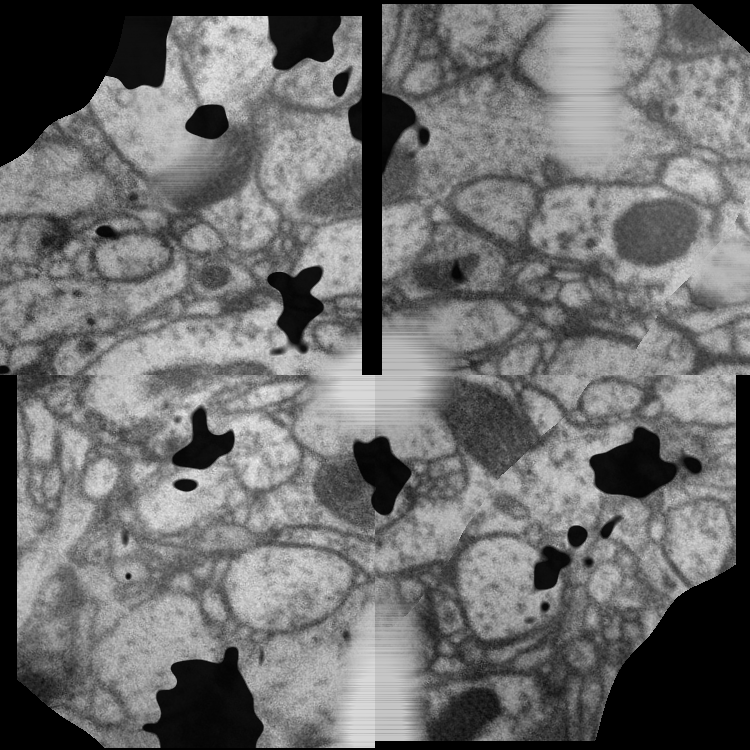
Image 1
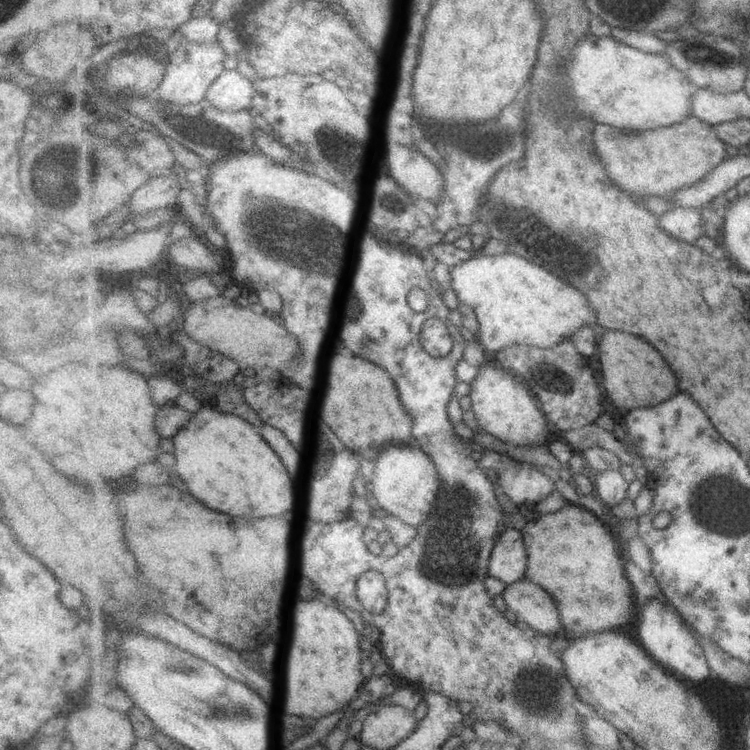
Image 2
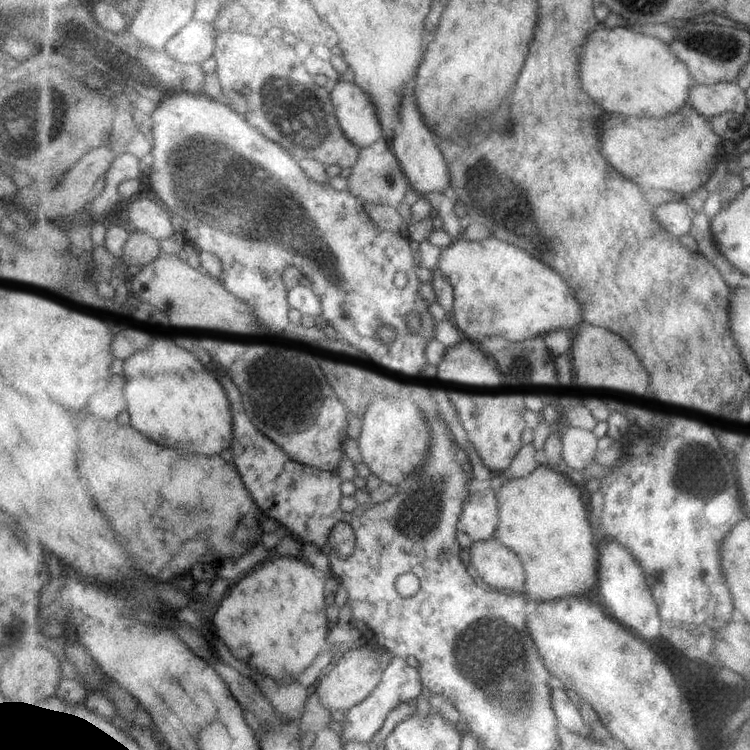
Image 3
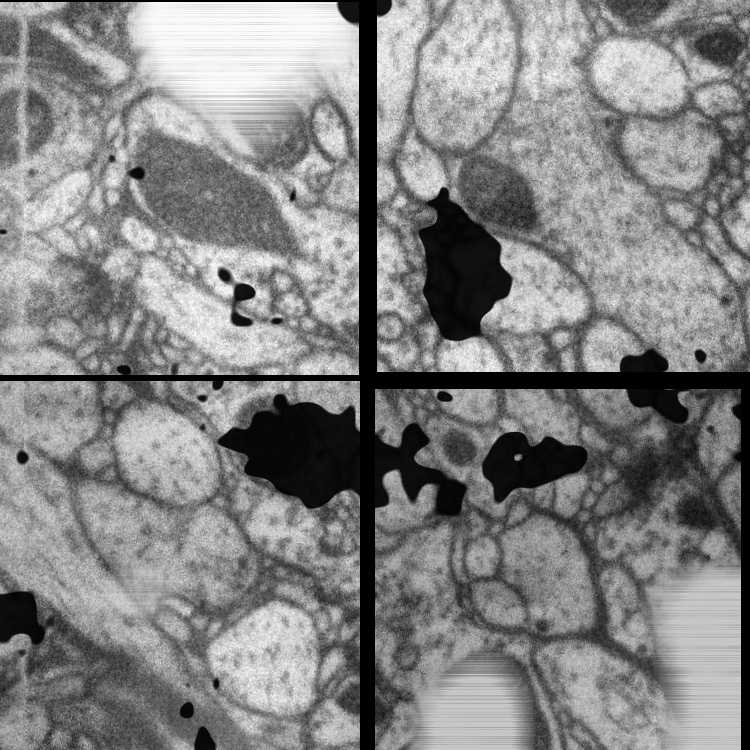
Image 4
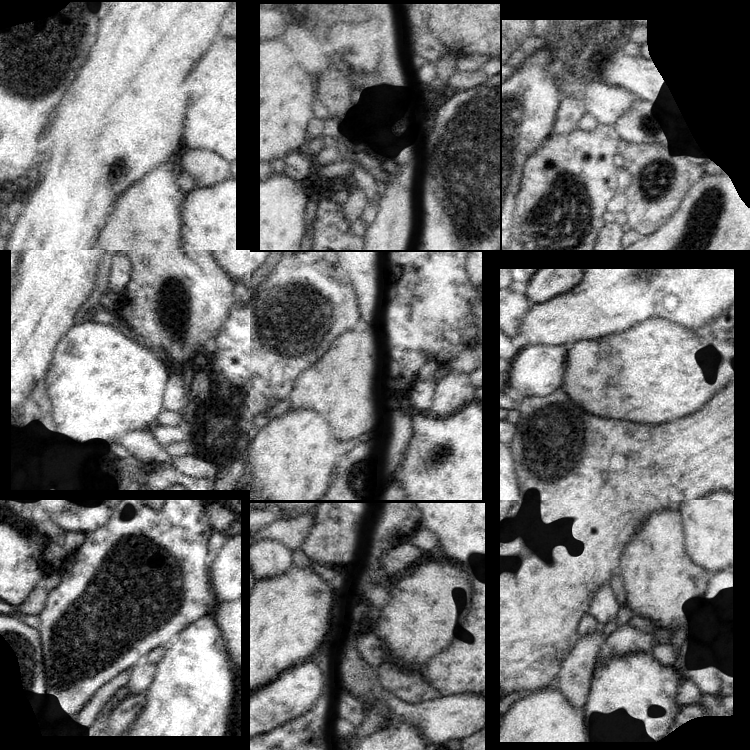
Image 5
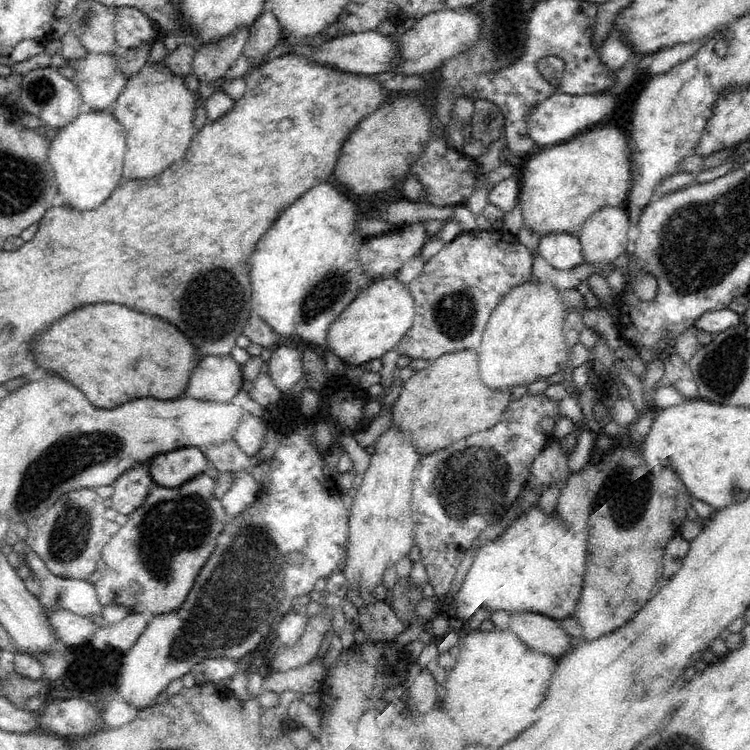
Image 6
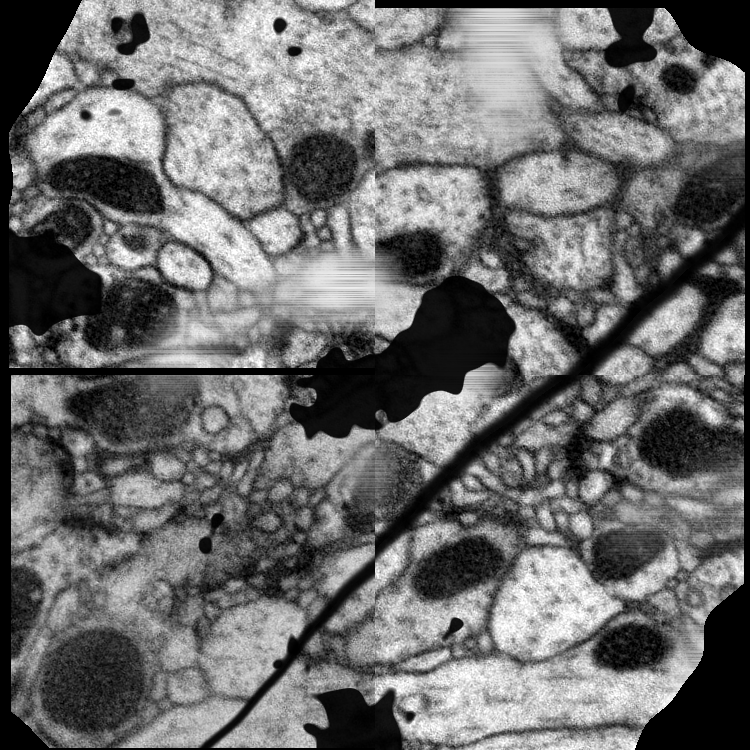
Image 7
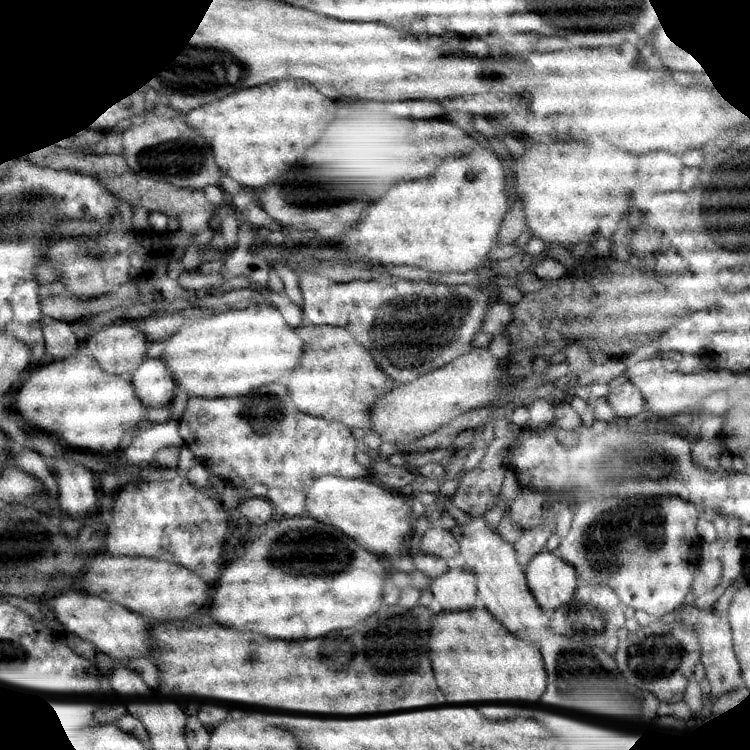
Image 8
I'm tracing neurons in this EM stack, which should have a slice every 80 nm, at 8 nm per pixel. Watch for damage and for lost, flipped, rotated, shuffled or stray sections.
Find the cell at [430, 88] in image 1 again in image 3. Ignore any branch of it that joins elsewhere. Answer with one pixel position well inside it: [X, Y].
[679, 220]

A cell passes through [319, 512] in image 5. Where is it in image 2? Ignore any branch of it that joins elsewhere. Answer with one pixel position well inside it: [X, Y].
[525, 483]

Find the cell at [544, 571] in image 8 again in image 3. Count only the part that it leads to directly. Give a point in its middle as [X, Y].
[355, 110]

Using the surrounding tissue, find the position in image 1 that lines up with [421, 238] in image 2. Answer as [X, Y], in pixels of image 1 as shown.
[253, 279]

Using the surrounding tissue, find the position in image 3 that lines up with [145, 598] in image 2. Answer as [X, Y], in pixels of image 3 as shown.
[81, 525]

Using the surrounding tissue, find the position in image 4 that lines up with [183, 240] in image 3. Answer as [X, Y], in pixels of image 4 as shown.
[166, 250]

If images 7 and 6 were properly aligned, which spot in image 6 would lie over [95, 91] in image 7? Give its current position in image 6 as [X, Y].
[0, 399]

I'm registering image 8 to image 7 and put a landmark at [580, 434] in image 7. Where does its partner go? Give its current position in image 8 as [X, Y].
[186, 281]

